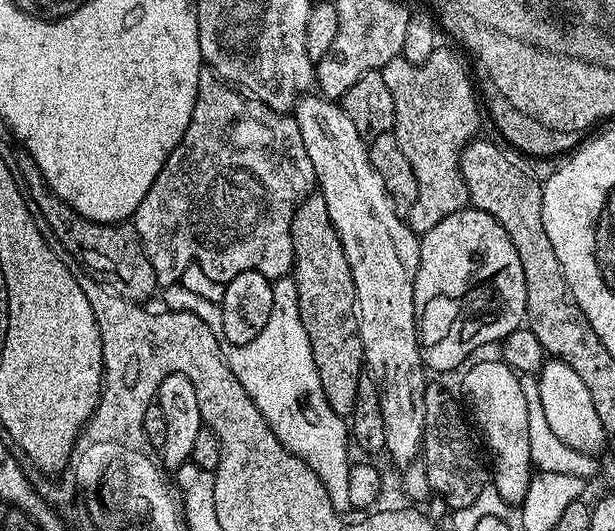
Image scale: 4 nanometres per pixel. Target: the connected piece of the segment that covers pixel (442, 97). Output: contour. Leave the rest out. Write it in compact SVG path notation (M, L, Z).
M439 45L424 63L416 65L400 57L390 59L381 70L385 85L389 85L389 93L393 93L397 100L393 134L397 137L397 145L401 145L401 153L405 153L405 161L409 161L413 177L417 181L417 197L410 207L406 208L405 218L408 227L421 237L445 217L468 206L467 183L459 171L459 158L463 156L463 150L468 143L480 134L481 99L477 94L477 83L473 78L468 56L459 49L450 51L449 48Z

